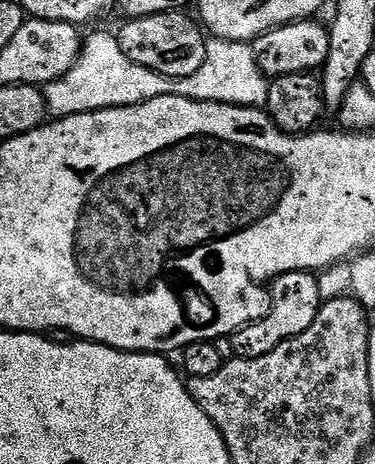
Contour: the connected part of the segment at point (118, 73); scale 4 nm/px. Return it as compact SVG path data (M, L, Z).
M95 33L83 42L77 63L61 79L50 81L43 89L48 114L56 118L72 117L102 109L133 107L158 97L188 97L194 101L212 101L222 105L244 105L247 109L266 106L269 78L261 71L255 50L246 41L208 40L205 63L188 77L162 77L149 67L141 67L121 51L118 36Z

